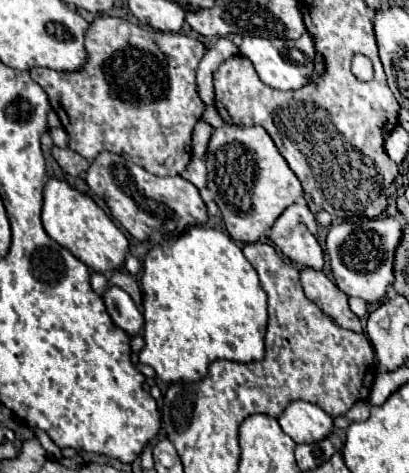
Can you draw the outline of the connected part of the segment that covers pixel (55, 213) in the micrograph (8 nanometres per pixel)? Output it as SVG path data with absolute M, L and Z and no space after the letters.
M50 177L46 181L42 223L46 233L56 243L72 251L74 257L78 257L82 263L86 263L90 269L98 273L114 271L118 265L124 263L124 257L128 253L128 239L122 233L122 229L116 227L116 223L108 217L108 213L100 209L90 195L84 195L68 181L56 177Z

